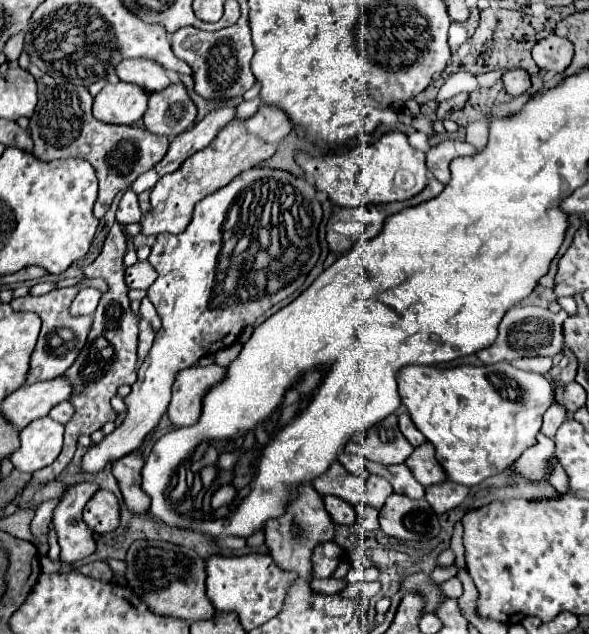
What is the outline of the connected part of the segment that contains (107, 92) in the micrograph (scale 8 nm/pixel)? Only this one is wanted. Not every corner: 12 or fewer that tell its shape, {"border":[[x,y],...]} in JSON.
{"border":[[129,82],[105,84],[93,116],[107,124],[135,124],[147,92]]}

